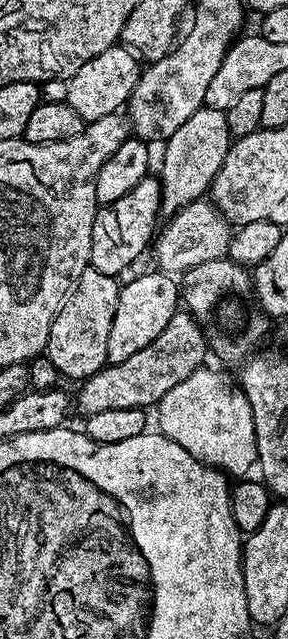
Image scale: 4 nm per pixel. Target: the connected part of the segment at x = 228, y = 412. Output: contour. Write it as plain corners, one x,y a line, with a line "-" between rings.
204,366
173,386
156,405
158,429
177,442
186,453
202,464
218,468
226,475
241,478
256,465
256,431
252,408
242,391
233,389
222,376

